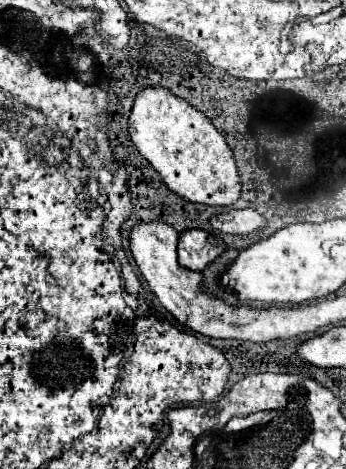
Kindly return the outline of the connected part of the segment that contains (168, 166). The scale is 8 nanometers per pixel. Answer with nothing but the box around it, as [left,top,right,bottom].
[128,87,240,207]

